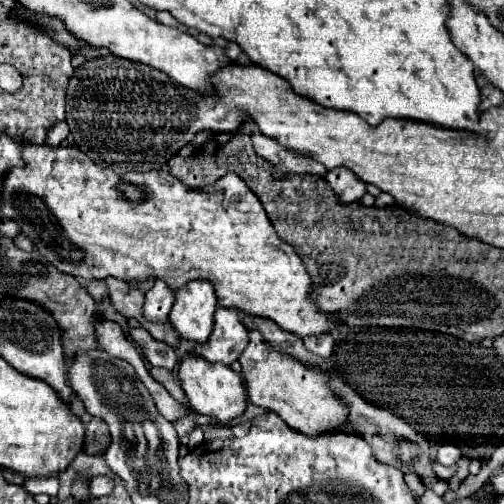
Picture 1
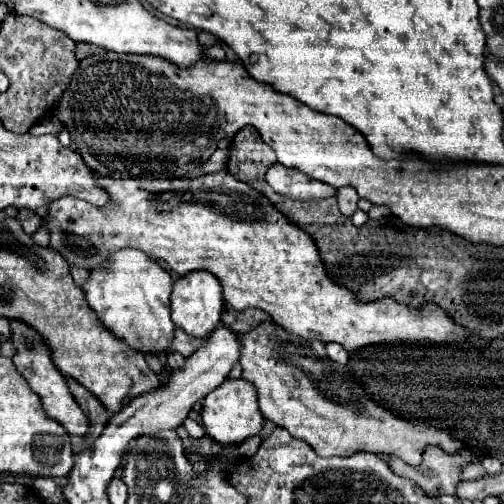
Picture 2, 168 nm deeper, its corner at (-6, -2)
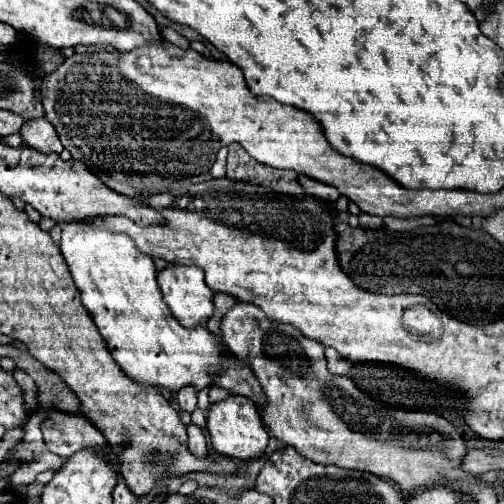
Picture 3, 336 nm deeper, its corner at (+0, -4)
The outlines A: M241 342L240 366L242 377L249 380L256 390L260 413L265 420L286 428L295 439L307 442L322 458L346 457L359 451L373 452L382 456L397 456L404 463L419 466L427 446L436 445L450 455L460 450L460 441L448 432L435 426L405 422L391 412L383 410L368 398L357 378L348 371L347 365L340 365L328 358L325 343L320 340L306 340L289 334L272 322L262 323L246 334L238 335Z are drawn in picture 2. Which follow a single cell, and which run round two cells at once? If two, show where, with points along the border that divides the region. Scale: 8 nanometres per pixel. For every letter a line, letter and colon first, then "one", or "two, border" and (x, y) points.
A: one

